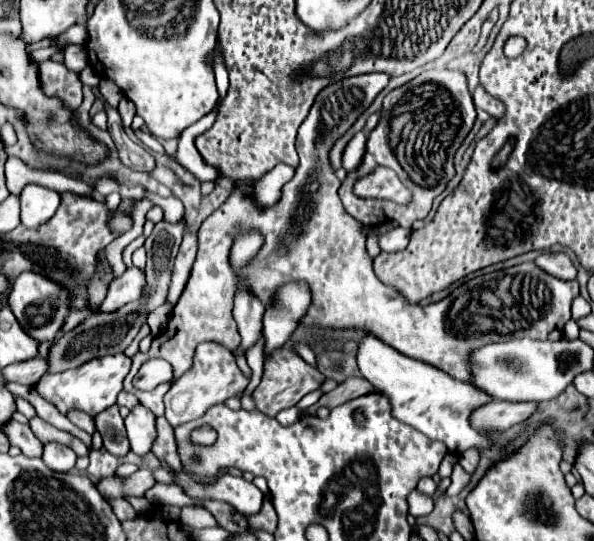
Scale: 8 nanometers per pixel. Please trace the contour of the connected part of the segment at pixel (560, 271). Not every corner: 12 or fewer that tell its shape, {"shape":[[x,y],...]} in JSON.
{"shape":[[543,253],[537,267],[561,279],[577,277],[565,253]]}

